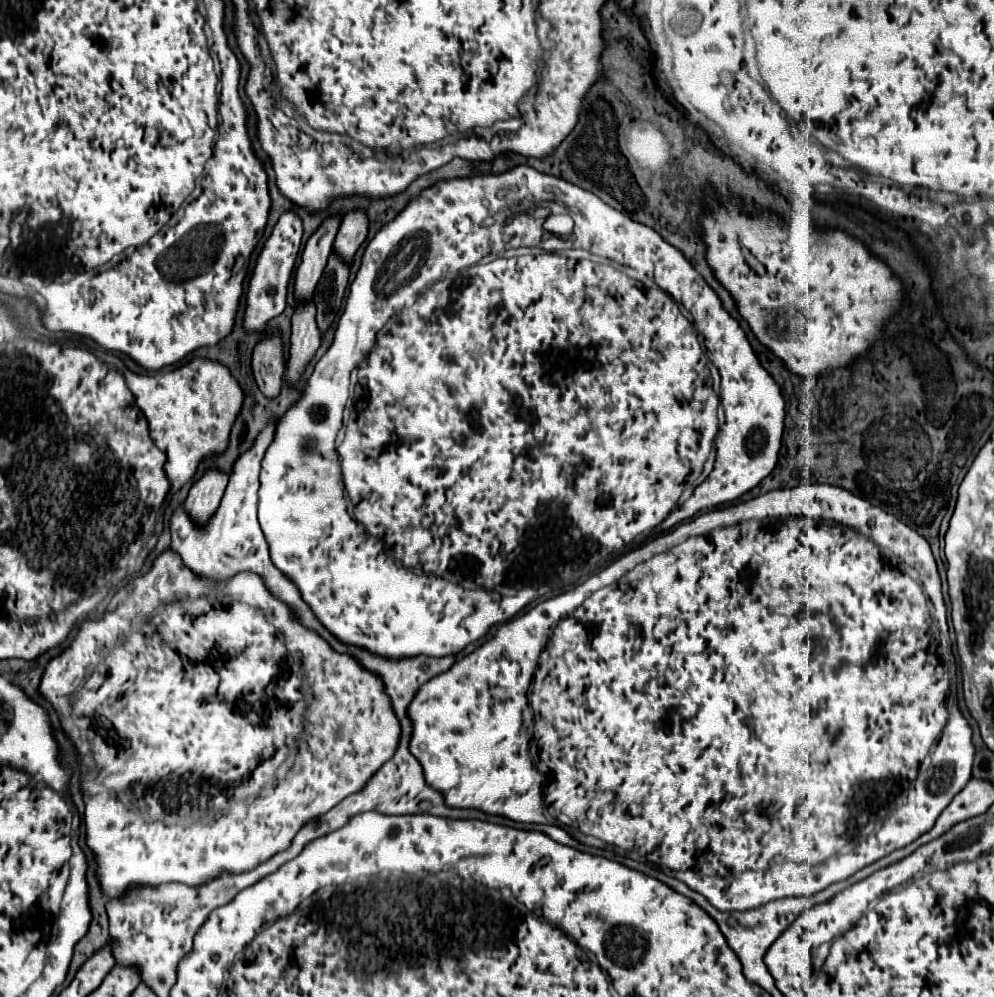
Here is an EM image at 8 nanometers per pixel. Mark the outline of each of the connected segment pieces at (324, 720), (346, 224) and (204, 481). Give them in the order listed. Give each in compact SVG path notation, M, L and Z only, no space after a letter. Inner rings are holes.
M166 549L164 553L158 555L158 559L154 561L148 573L134 577L115 593L101 619L88 618L80 623L78 630L72 643L60 655L48 661L39 691L55 709L67 709L67 712L58 712L62 727L76 747L76 751L82 753L78 761L82 767L80 779L82 779L82 793L86 799L86 811L84 811L86 845L96 857L96 879L108 901L122 899L130 887L156 889L166 883L184 883L188 887L202 887L224 873L238 875L238 873L248 873L256 869L256 865L288 849L296 833L308 821L324 815L348 795L362 791L366 783L376 775L376 769L380 769L396 753L396 747L400 741L400 721L396 719L392 701L384 689L384 681L370 669L364 669L352 655L336 653L314 629L304 627L296 619L294 609L288 603L280 601L266 587L260 575L256 577L254 573L238 573L226 581L214 581L214 579L196 575L184 565L184 561L174 549ZM276 629L284 633L284 641L278 637ZM103 650L108 653L106 657L100 659L100 653ZM62 679L68 679L68 681L80 679L80 685L76 687L76 684L71 682L61 684L65 681ZM64 690L68 693L72 691L72 695L58 696L58 698L64 697L65 701L59 703L56 695L62 695ZM99 786L114 793L100 793Z
M352 209L344 215L336 241L334 241L334 249L336 253L344 259L344 261L352 261L354 253L358 251L358 247L364 243L368 235L368 215L362 209Z
M208 469L188 491L186 497L186 509L192 515L192 519L198 523L204 523L220 505L220 499L224 495L224 489L228 485L228 473L218 469Z

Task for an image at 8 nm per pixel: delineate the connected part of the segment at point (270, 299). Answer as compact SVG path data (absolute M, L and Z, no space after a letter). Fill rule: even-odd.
M294 211L282 213L278 219L272 237L264 243L264 249L260 251L260 257L256 261L250 287L248 287L248 297L246 297L246 317L244 317L244 327L250 331L264 331L266 323L280 315L286 307L286 293L288 293L288 281L292 275L292 267L296 263L296 255L300 249L300 239L302 239L304 227L300 217Z

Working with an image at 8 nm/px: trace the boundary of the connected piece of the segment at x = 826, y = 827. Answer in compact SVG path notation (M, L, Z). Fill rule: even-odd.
M798 485L794 489L778 489L778 491L770 491L770 493L764 493L760 497L754 497L750 501L732 505L732 507L722 509L722 511L704 513L698 519L694 519L690 523L684 523L678 529L654 539L652 543L648 543L648 545L624 555L622 559L618 559L616 563L612 563L610 567L606 567L602 573L598 573L596 577L588 579L580 587L576 587L576 589L572 589L568 593L562 593L558 597L546 599L546 601L538 603L536 607L532 607L528 613L504 623L490 641L486 641L484 645L480 645L470 655L466 655L460 661L456 661L456 665L452 665L452 669L448 669L440 677L434 677L432 681L428 681L428 683L424 683L420 687L420 693L416 693L416 701L412 701L412 705L410 705L410 713L412 713L412 721L414 721L414 733L412 733L412 741L410 741L410 751L420 761L428 785L438 789L444 795L444 799L446 799L446 803L450 807L474 807L474 809L480 809L484 813L504 815L504 817L520 821L520 823L556 825L556 827L566 829L574 839L578 839L580 843L590 845L590 847L604 847L604 843L616 845L616 847L620 847L624 851L632 851L632 853L642 855L646 861L654 863L660 869L670 869L676 879L684 881L692 891L704 895L720 911L750 911L750 909L758 909L758 907L762 907L762 905L766 905L770 901L776 901L776 899L784 899L784 897L792 897L792 895L814 895L820 889L826 889L830 883L836 883L836 881L840 881L844 877L850 877L852 873L860 871L862 867L866 867L866 865L890 855L892 851L896 851L900 847L906 847L908 843L912 843L920 835L924 835L936 823L940 813L950 805L950 801L970 781L970 777L972 777L972 761L974 761L974 751L976 751L974 743L972 743L972 727L962 717L962 713L958 709L958 703L956 703L956 709L948 717L948 709L954 705L956 693L950 691L950 677L948 677L948 673L942 667L942 659L940 659L940 653L938 653L938 633L936 633L934 625L940 625L940 629L948 629L946 627L948 625L947 607L944 605L942 583L940 583L940 575L938 575L938 567L936 567L934 555L930 551L928 541L922 535L918 535L914 529L904 525L894 515L888 515L880 507L876 507L876 505L868 503L866 499L860 499L860 497L856 497L856 495L852 495L846 489L836 487L836 485ZM688 529L712 529L712 531L688 537ZM670 537L684 537L688 541L682 539L680 545L678 545L678 541L670 541ZM934 743L936 743L936 749L932 751L930 767L924 769L920 773L920 777L916 777L922 759L928 755L928 751L930 751L930 747ZM910 787L912 787L912 793L906 793L904 805L896 805L894 807L894 803L898 801L898 793L904 793L904 789L910 789ZM614 805L626 805L626 807L622 811L622 807L618 809ZM848 843L854 843L850 851L846 851ZM826 861L828 861L828 867L820 867Z

